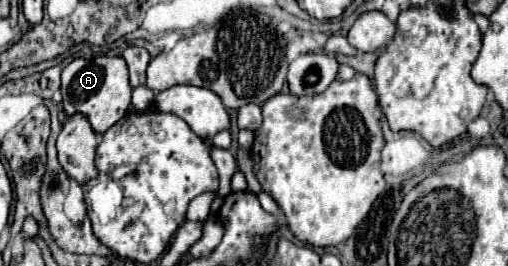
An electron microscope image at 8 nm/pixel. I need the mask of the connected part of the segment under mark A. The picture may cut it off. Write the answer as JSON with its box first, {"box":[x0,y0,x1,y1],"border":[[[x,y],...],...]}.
{"box":[61,56,131,134],"border":[[[99,56],[93,60],[75,58],[69,66],[65,66],[61,74],[61,94],[63,94],[63,110],[67,116],[83,114],[91,128],[97,134],[107,132],[123,114],[127,114],[131,104],[131,86],[127,64],[121,56]]]}

